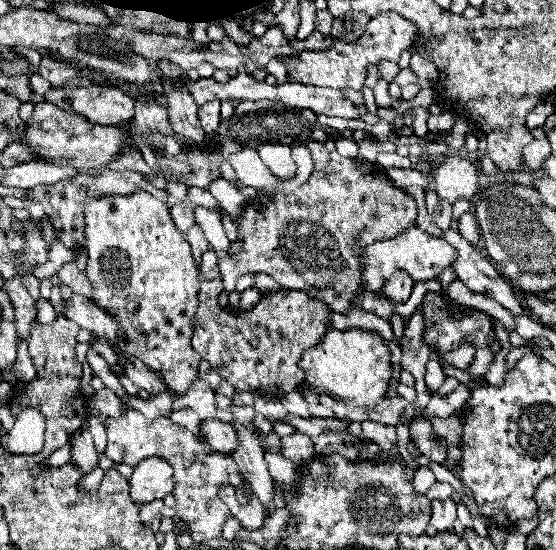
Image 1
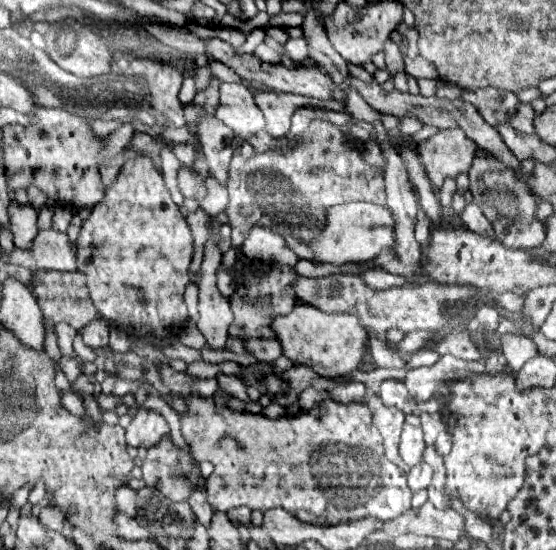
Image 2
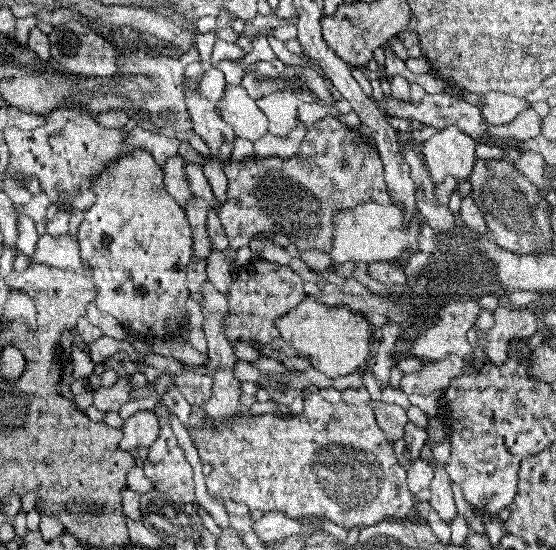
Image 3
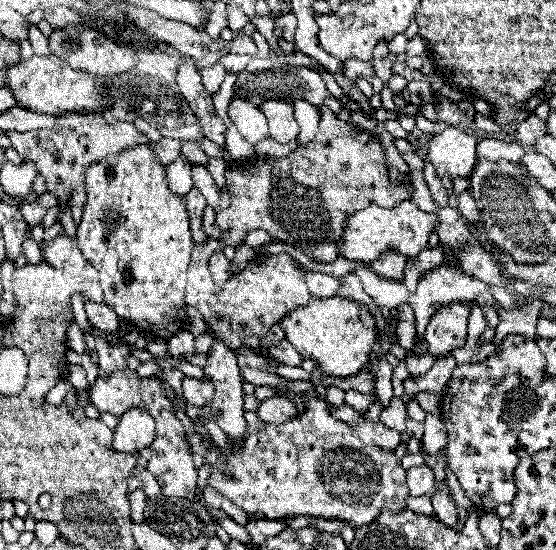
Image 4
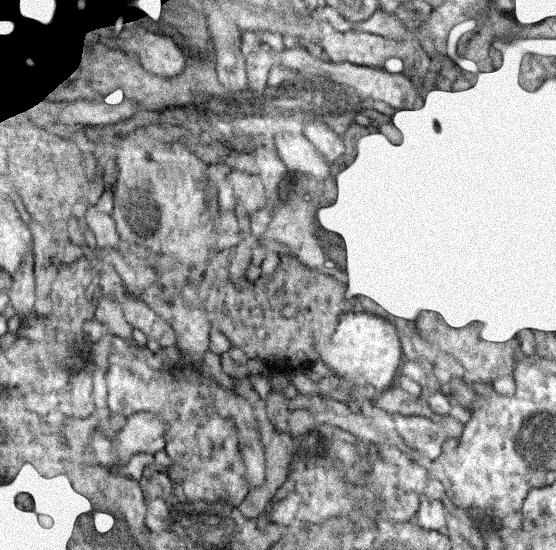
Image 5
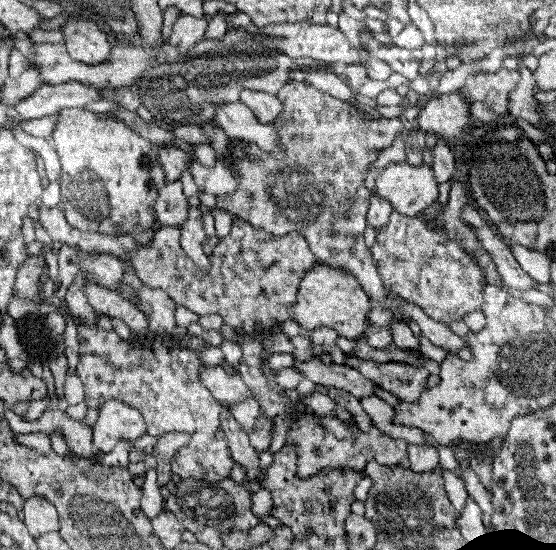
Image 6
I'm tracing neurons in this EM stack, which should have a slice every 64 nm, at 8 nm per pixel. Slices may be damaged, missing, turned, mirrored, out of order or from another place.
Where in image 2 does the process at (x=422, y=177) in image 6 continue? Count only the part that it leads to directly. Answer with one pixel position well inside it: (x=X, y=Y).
(x=357, y=231)

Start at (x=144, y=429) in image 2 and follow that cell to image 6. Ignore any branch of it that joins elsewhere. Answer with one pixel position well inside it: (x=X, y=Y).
(x=117, y=422)

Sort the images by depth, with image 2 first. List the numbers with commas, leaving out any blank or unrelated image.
2, 3, 4, 1, 5, 6

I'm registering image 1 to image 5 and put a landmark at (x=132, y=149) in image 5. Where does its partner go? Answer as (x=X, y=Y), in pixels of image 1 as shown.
(x=95, y=201)

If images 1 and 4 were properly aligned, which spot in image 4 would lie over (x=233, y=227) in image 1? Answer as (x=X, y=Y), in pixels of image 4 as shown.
(x=230, y=185)

